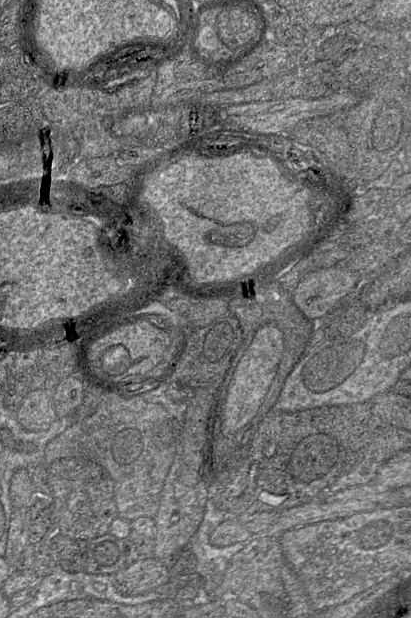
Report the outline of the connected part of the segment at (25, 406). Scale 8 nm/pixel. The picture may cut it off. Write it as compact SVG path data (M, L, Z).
M44 388L31 390L26 395L17 410L18 421L25 430L47 430L57 420L53 395Z

